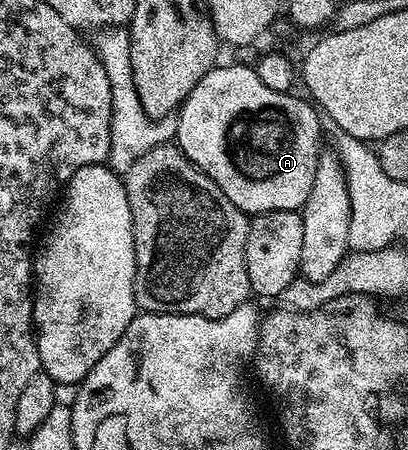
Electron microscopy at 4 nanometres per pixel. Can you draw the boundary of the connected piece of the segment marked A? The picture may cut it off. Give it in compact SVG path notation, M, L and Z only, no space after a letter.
M230 63L231 65L223 64L216 64L215 68L209 70L199 80L197 87L193 87L193 91L189 91L189 95L183 100L182 105L179 106L175 123L175 141L179 146L179 150L202 173L209 175L209 179L213 179L213 183L217 183L217 187L221 187L221 191L225 191L225 195L229 195L229 203L233 203L242 213L258 215L260 213L272 213L274 209L302 210L309 199L309 195L313 191L313 179L317 175L317 167L319 166L319 155L321 152L321 146L319 146L320 110L310 100L304 99L302 101L301 98L295 97L296 95L292 95L291 93L273 91L273 87L265 87L265 83L261 83L261 79L256 75L254 68L250 65L241 65L238 63Z

